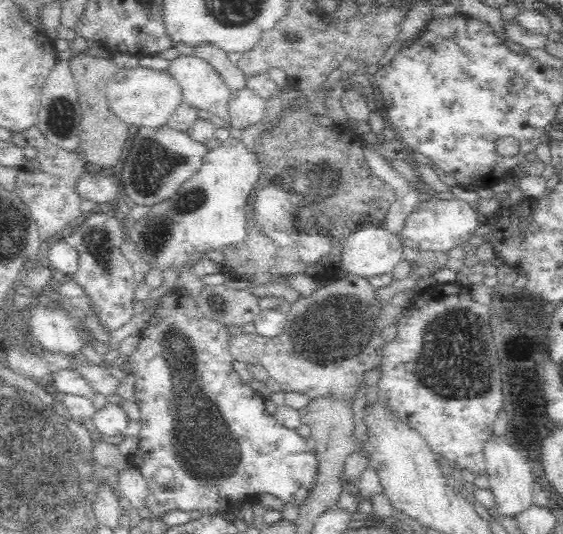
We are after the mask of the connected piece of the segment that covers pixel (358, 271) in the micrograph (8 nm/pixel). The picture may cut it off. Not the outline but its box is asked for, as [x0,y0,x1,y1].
[336,226,403,279]

